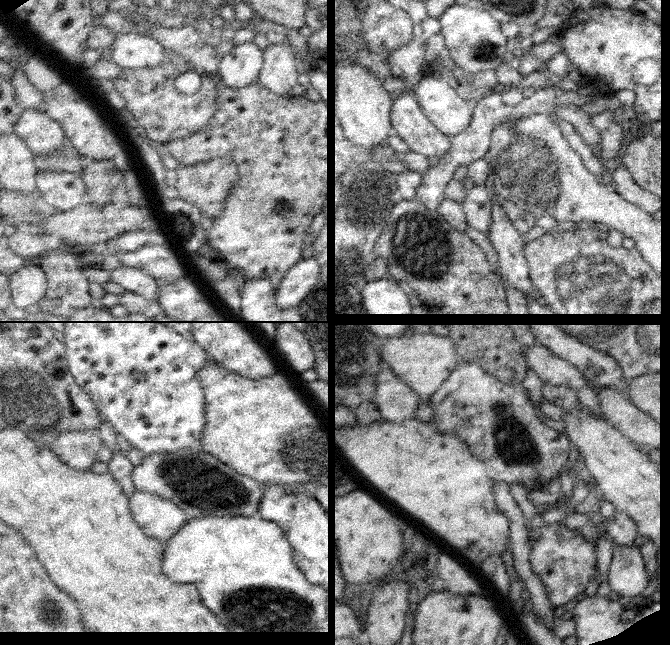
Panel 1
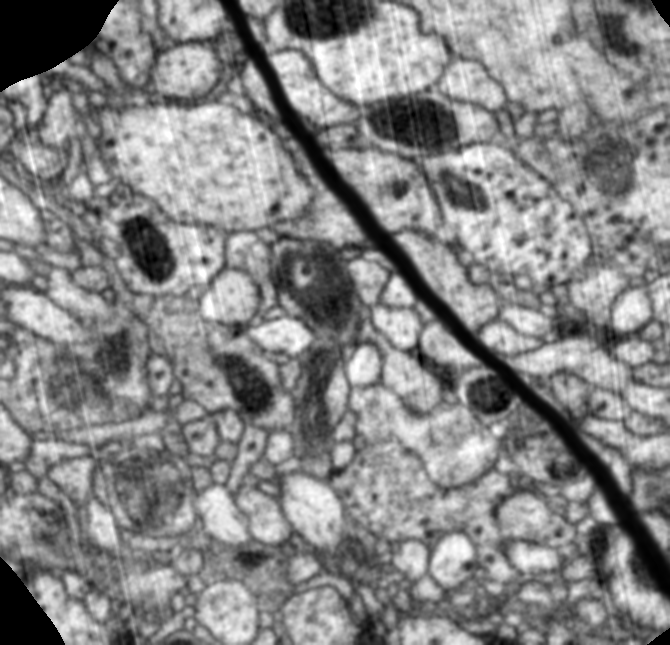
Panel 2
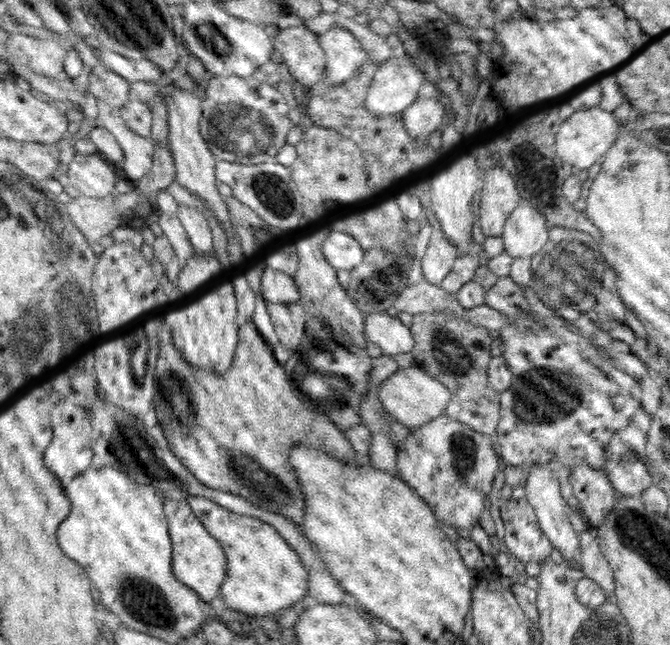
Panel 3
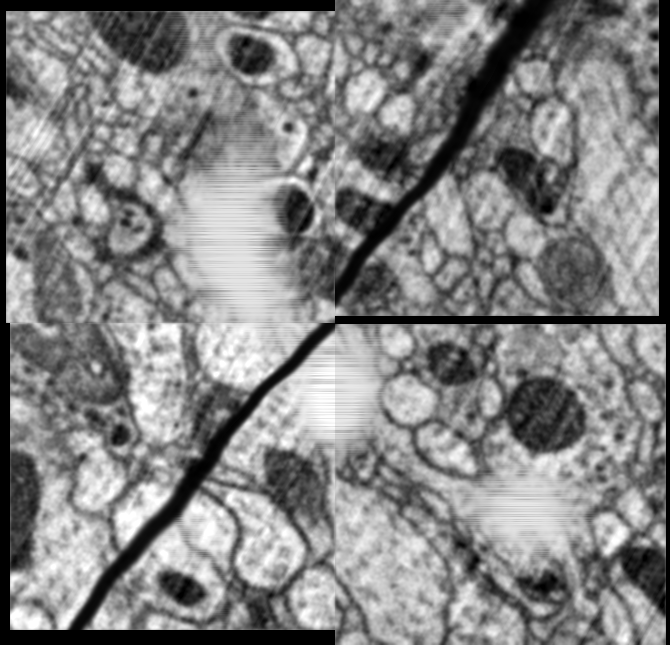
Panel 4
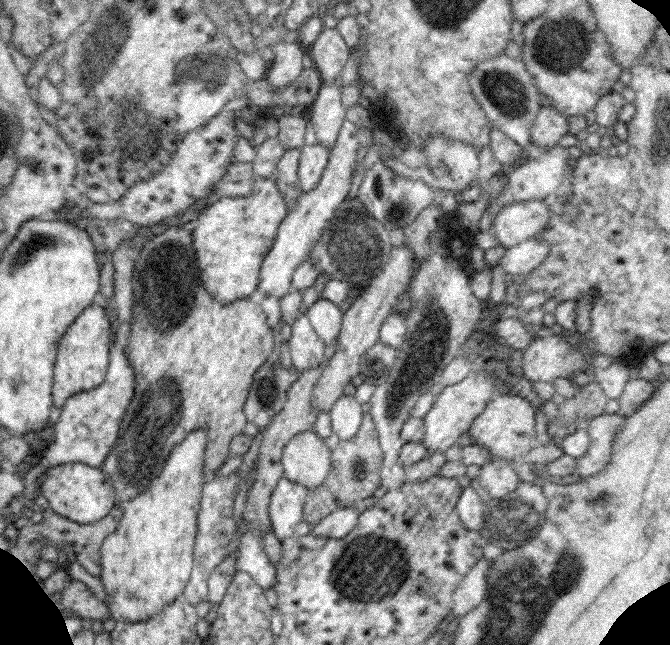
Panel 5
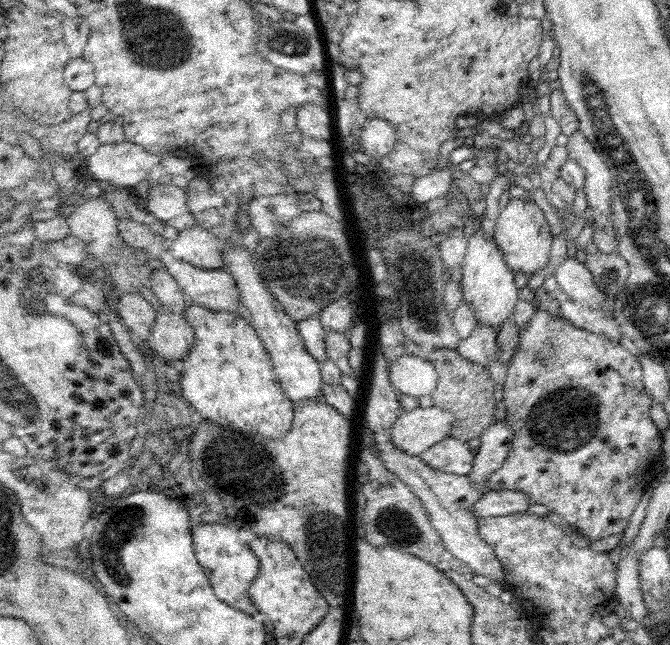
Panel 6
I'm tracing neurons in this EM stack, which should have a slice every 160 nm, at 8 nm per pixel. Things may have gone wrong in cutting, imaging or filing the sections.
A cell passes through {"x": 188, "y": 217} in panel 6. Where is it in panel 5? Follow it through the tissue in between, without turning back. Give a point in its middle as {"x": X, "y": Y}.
{"x": 327, "y": 115}

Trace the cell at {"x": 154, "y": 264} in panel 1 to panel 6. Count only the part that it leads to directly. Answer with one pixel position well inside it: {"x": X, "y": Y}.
{"x": 199, "y": 246}

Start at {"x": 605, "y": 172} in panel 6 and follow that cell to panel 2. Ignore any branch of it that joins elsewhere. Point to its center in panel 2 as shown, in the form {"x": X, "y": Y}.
{"x": 227, "y": 610}

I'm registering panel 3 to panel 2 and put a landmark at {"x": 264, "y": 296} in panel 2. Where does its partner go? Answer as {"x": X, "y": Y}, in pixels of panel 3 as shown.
{"x": 380, "y": 372}

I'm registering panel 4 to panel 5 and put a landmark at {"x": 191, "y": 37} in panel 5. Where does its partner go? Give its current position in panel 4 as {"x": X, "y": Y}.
{"x": 17, "y": 288}

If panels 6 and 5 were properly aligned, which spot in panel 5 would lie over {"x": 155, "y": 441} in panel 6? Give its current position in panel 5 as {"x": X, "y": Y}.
{"x": 130, "y": 216}

